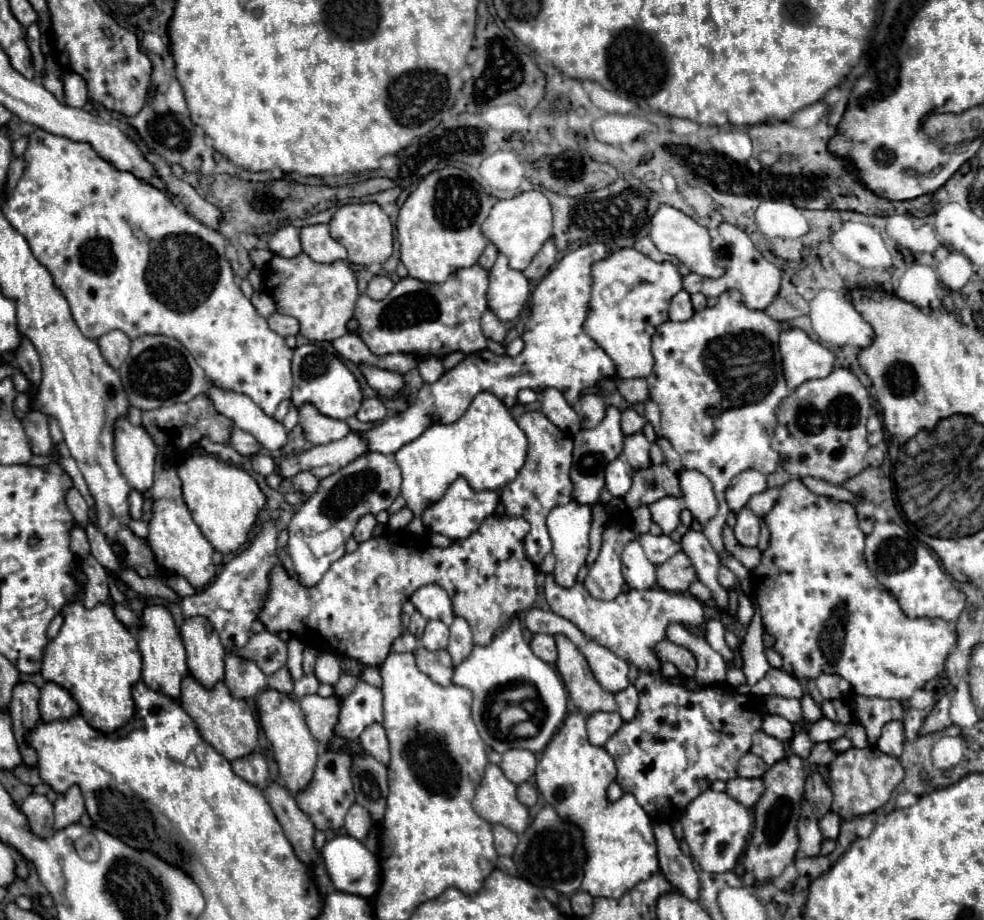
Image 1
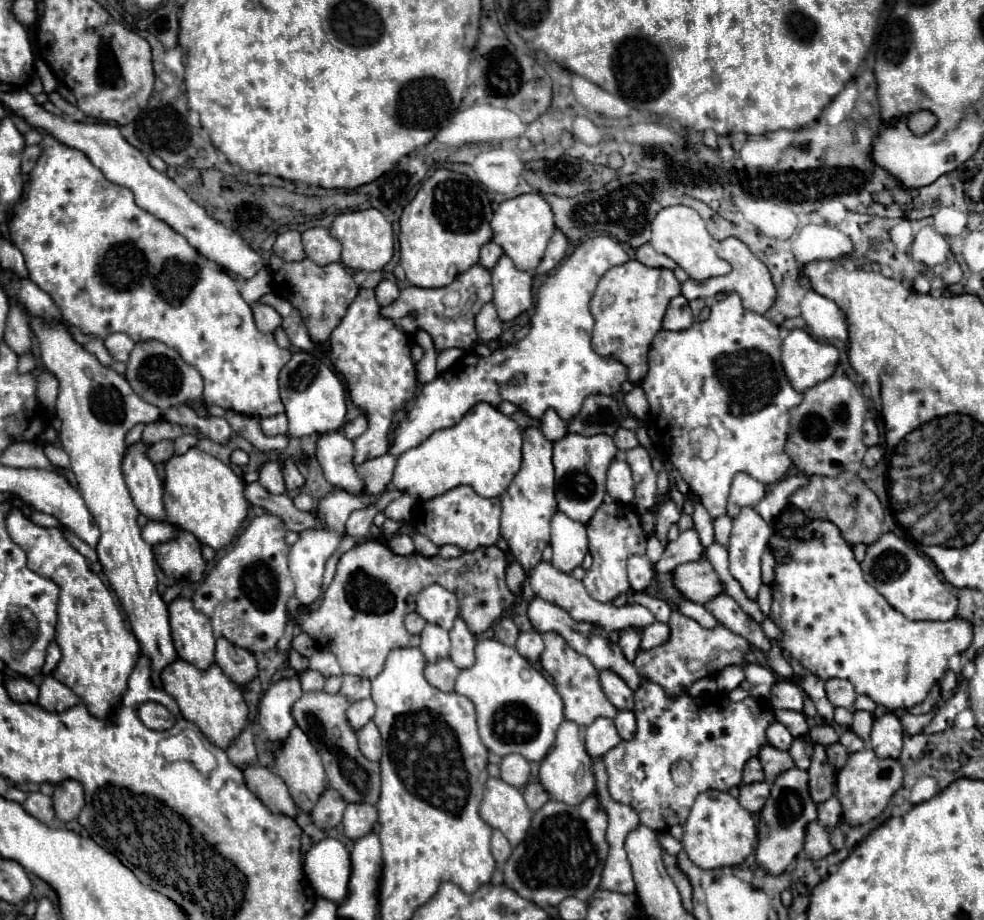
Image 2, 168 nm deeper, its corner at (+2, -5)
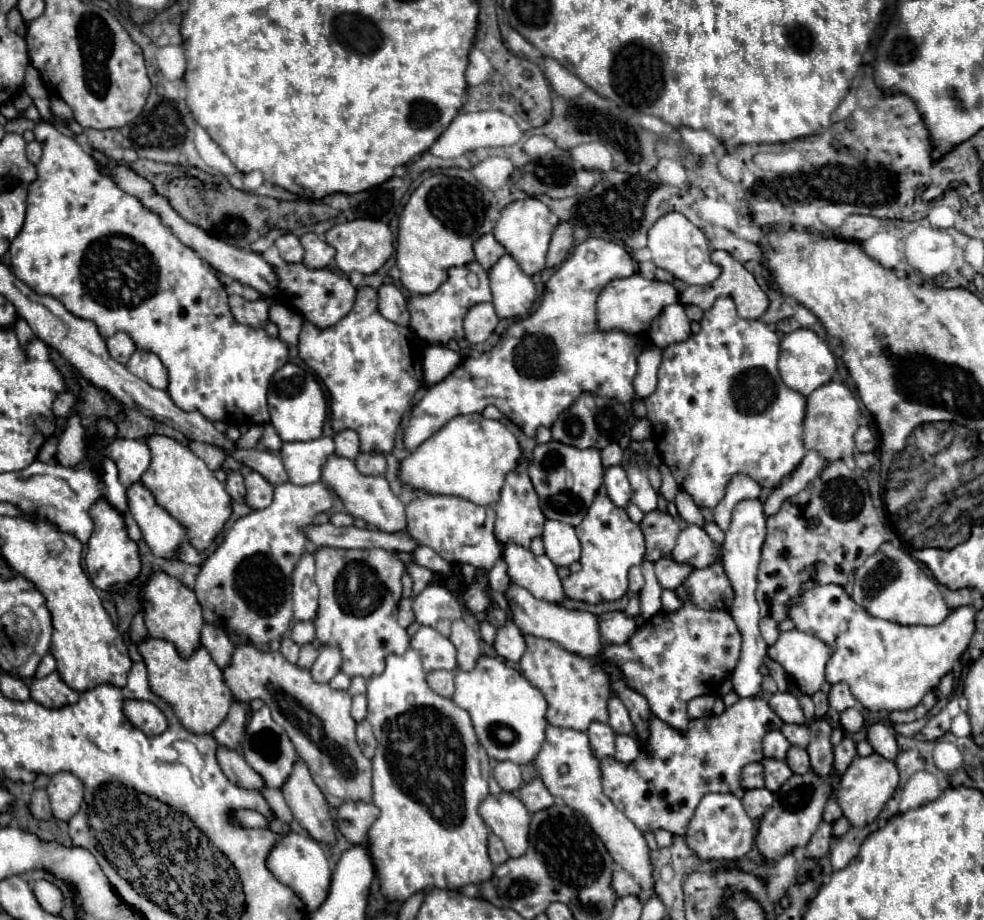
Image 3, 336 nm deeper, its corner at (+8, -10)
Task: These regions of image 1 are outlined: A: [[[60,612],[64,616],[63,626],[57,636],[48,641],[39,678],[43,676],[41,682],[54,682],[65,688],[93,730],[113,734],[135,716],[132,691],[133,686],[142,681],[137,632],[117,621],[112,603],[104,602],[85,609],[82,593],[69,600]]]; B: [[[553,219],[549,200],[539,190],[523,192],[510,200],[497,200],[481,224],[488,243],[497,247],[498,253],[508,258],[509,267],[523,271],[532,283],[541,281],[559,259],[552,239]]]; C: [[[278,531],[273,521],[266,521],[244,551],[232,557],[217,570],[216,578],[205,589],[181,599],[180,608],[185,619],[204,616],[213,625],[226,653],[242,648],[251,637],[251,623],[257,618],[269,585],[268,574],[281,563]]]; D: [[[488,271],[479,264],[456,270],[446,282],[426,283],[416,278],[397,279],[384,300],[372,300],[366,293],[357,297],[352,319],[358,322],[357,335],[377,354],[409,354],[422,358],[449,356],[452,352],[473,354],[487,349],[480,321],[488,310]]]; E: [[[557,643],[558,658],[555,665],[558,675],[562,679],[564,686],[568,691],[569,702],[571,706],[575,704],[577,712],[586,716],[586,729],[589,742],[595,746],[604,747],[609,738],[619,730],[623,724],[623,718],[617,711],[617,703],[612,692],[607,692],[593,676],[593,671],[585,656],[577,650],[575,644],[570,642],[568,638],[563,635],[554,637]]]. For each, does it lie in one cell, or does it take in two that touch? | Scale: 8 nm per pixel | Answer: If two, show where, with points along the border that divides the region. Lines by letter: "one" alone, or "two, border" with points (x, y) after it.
A: one
B: two, border (551, 239), (538, 250), (521, 270)
C: one
D: one
E: two, border (616, 711), (595, 711), (586, 717)

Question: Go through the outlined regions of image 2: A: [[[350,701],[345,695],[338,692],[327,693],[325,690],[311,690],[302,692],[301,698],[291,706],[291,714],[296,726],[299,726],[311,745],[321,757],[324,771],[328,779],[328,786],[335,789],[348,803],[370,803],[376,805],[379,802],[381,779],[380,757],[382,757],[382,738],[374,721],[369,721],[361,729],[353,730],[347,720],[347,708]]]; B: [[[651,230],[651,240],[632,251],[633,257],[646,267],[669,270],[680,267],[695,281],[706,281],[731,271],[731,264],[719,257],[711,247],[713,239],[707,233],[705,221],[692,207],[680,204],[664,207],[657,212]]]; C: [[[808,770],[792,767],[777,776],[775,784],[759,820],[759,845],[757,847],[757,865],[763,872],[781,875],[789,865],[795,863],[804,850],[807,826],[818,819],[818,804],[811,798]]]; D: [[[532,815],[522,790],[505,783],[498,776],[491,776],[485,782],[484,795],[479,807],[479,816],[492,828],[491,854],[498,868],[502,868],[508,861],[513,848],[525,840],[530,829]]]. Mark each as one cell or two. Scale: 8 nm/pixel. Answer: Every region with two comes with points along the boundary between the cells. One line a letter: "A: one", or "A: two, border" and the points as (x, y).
A: two, border (356, 730), (358, 749), (371, 760), (379, 762)
B: two, border (647, 242), (659, 252), (668, 256), (678, 266)
C: one
D: two, border (492, 828), (497, 828), (512, 848)

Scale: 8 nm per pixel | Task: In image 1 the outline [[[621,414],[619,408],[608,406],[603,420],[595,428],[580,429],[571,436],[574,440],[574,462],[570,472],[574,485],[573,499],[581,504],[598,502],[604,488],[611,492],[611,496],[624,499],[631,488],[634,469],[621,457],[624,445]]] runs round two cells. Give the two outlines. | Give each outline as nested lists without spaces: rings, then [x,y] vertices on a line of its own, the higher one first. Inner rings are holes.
[[[615,406],[606,407],[603,420],[595,428],[580,429],[572,435],[574,440],[574,462],[571,467],[571,479],[573,479],[573,499],[581,504],[595,504],[598,502],[601,491],[604,490],[604,471],[609,461],[622,455],[624,435],[621,431],[622,411]]]
[[[621,456],[609,461],[604,471],[604,488],[611,492],[611,496],[624,499],[631,488],[633,473],[633,467]]]

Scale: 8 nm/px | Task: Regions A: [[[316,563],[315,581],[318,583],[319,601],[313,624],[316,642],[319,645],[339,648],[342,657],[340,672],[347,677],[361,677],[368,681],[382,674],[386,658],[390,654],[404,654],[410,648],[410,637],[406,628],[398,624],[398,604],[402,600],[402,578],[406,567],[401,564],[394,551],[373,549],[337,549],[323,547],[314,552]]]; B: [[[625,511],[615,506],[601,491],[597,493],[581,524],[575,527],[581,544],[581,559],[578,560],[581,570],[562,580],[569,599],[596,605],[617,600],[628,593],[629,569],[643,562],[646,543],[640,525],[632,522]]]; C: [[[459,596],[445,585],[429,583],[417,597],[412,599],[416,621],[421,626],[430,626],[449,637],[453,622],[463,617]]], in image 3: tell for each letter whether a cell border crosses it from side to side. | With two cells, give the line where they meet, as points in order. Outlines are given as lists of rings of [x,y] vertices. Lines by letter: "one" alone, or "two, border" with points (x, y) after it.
A: one
B: one
C: one

